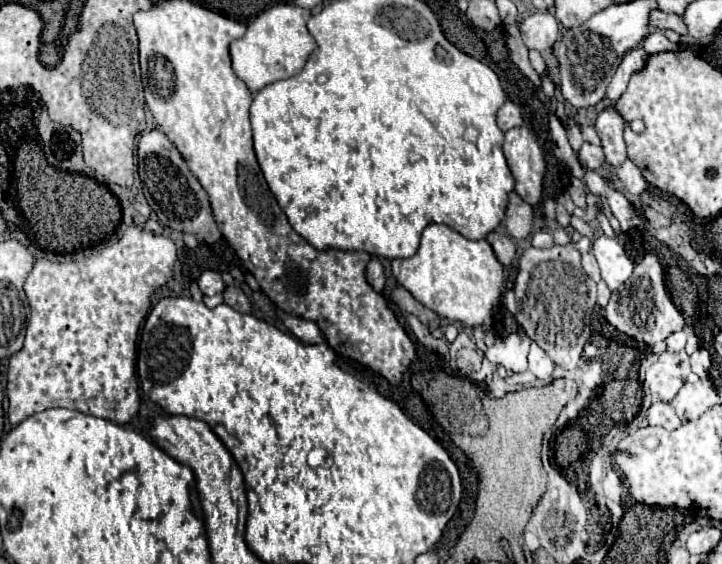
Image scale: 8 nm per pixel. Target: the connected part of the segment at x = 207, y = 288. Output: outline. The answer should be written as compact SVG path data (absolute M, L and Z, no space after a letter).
M205 270L201 272L201 276L197 278L197 284L199 284L199 290L205 294L205 296L213 296L217 292L223 290L223 280L221 280L221 274L215 272L215 270Z

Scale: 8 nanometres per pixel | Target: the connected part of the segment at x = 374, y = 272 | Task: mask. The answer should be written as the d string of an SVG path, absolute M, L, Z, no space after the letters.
M371 258L371 262L367 264L367 282L377 292L385 290L385 274L383 274L383 266L381 266L381 262L377 258Z

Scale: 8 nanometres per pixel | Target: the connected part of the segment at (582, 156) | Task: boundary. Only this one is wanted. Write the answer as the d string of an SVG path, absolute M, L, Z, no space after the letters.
M583 142L577 156L579 156L581 166L585 164L585 168L589 168L589 170L601 170L601 166L605 164L605 154L603 154L601 146L593 146L593 144Z

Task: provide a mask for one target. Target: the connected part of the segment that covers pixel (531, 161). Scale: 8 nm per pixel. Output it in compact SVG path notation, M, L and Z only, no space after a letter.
M526 126L505 132L503 152L515 178L515 192L531 206L541 202L545 158L535 134Z

